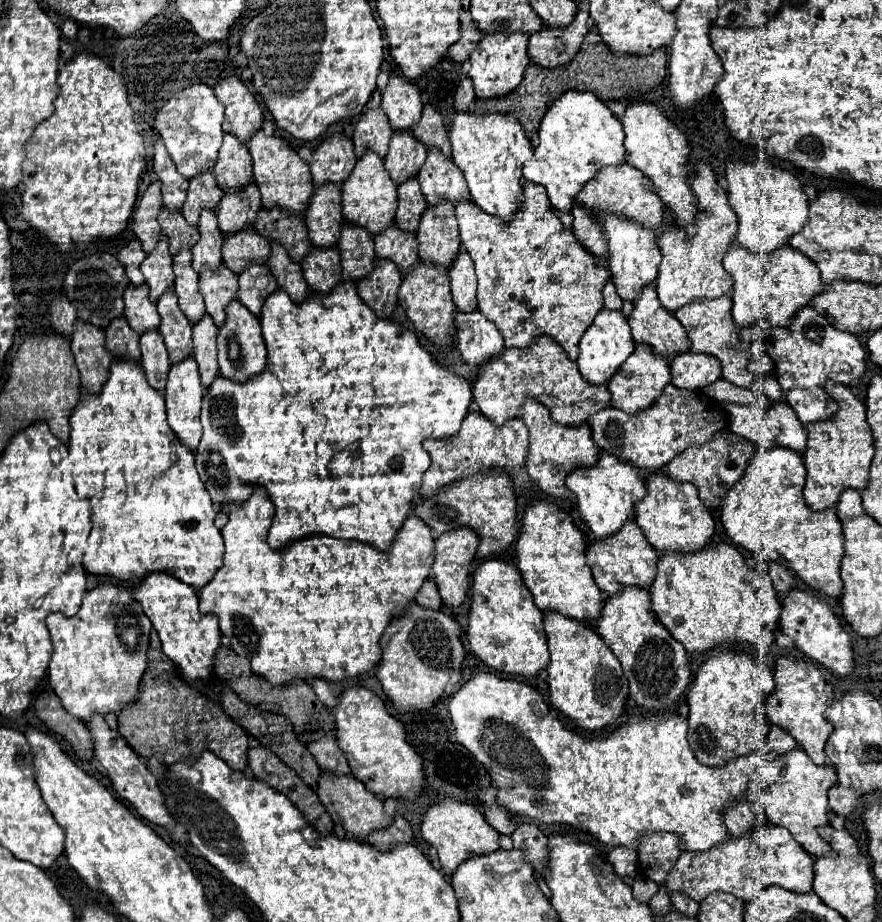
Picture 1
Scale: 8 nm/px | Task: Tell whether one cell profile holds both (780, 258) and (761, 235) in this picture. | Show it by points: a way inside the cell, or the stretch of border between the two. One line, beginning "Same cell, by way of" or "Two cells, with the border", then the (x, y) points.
Two cells, with the border (736, 242), (750, 249), (758, 256), (766, 256), (766, 254), (771, 254), (775, 249), (789, 244)

